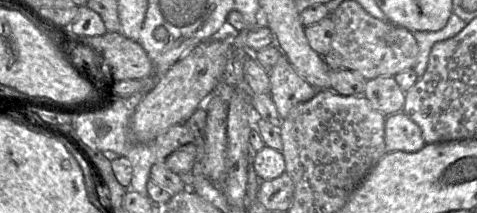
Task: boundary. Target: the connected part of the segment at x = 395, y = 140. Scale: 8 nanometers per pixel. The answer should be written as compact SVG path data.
M403 111L386 117L385 146L387 153L418 152L425 145L421 129Z

